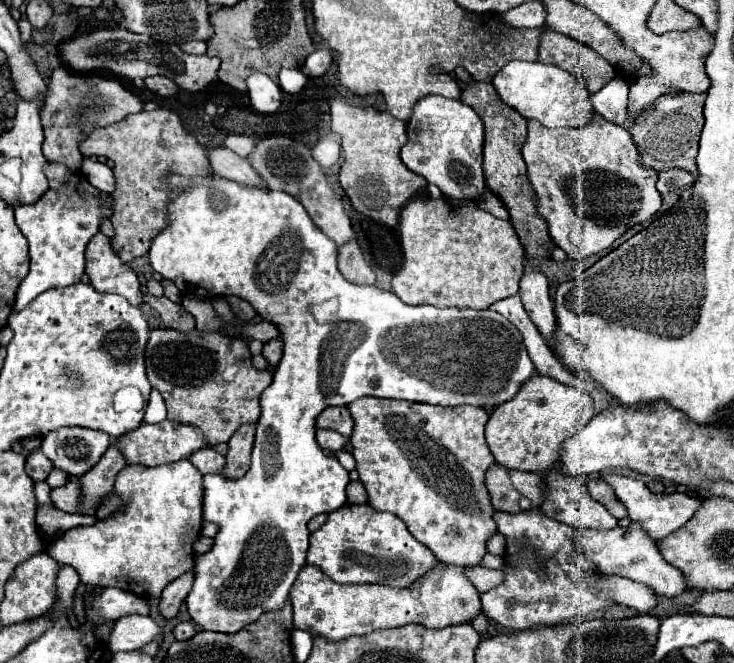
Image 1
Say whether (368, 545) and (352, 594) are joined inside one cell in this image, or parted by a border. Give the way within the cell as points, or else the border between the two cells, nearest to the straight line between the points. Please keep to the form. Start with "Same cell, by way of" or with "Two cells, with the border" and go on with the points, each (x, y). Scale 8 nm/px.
Two cells, with the border (306, 564), (318, 567), (333, 581), (345, 585), (379, 584), (400, 590), (411, 588), (413, 585)

